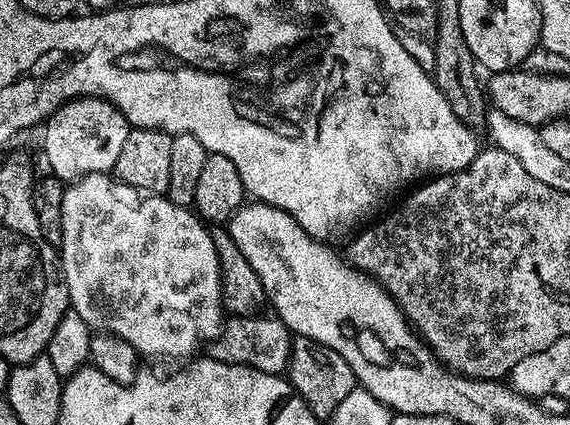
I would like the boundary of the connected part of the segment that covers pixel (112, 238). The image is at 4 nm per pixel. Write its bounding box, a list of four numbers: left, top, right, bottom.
[58,173,223,358]

